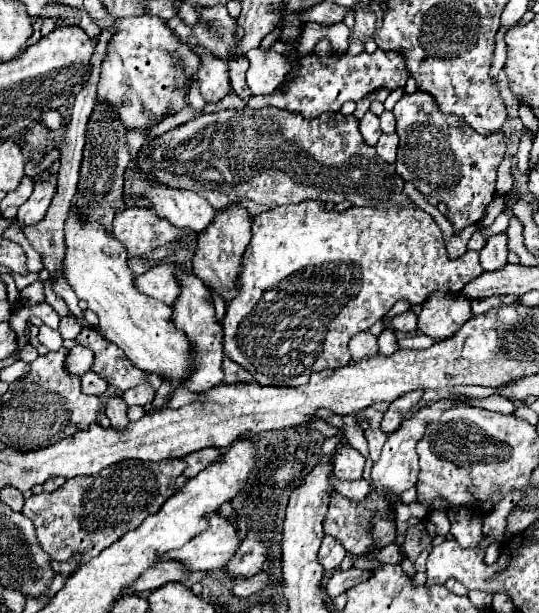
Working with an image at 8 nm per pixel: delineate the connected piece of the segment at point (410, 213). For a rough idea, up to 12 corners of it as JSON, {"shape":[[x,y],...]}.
{"shape":[[414,207],[254,217],[224,353],[260,385],[350,363],[404,299],[462,291]]}

